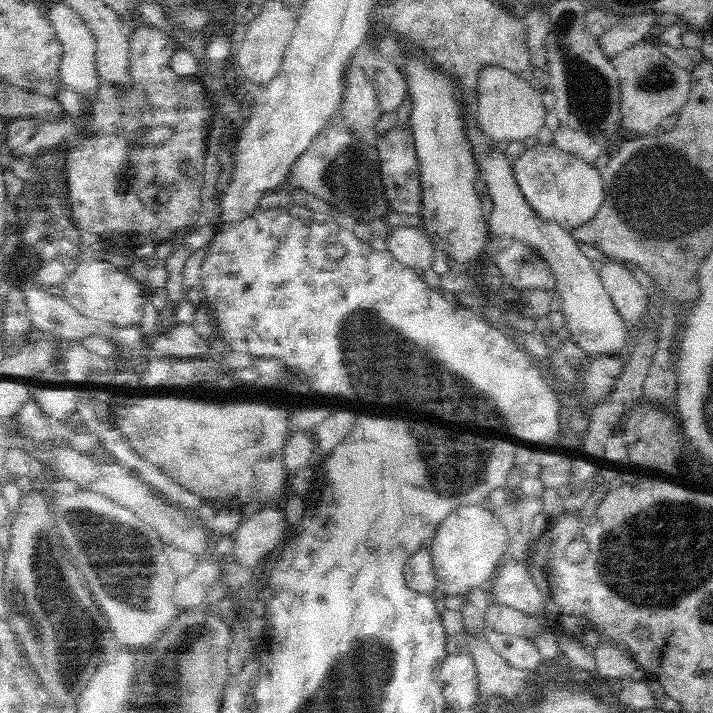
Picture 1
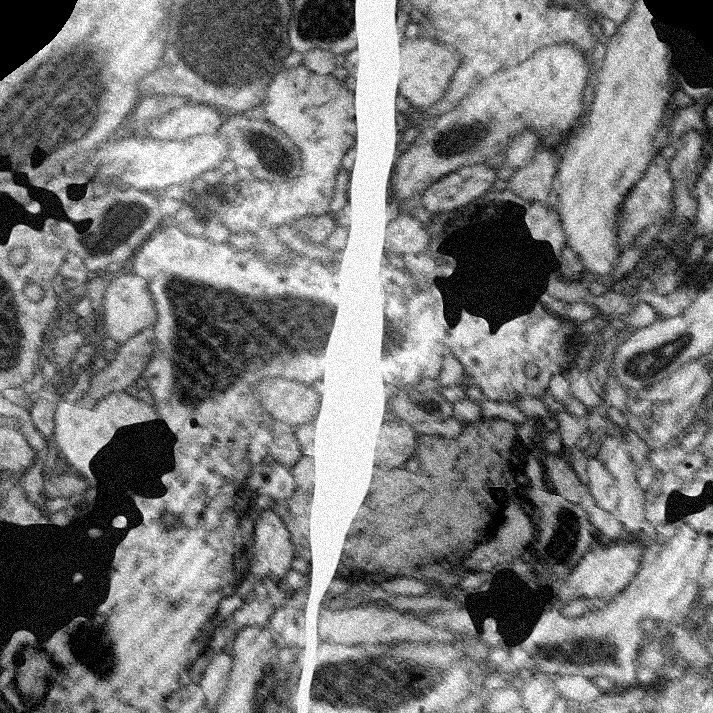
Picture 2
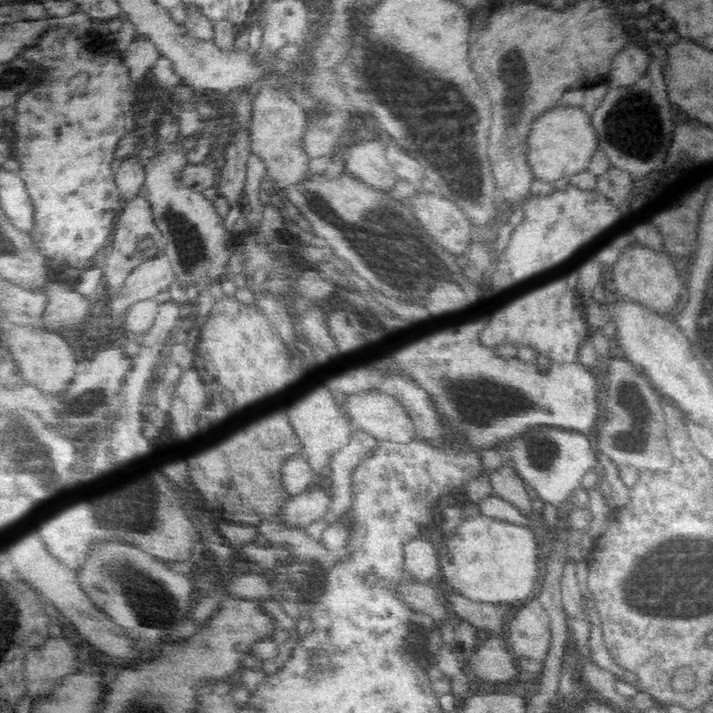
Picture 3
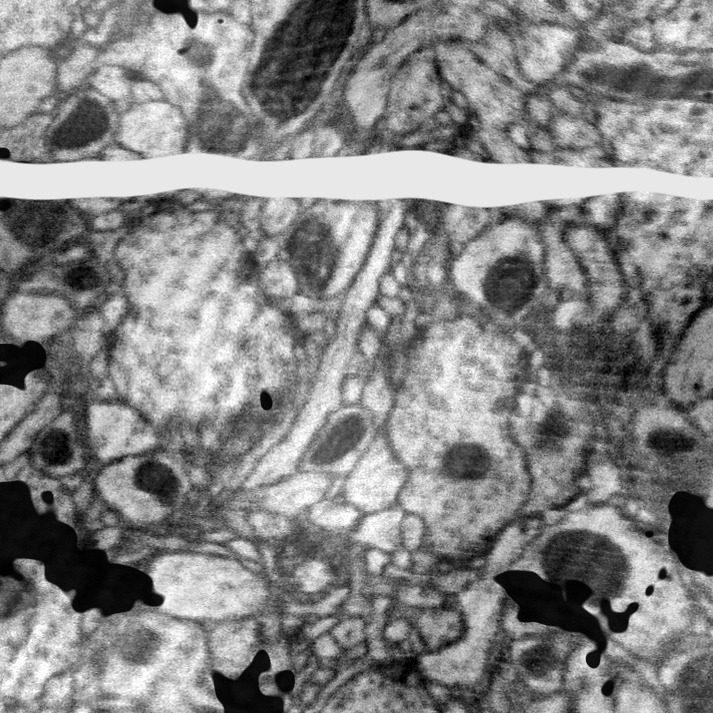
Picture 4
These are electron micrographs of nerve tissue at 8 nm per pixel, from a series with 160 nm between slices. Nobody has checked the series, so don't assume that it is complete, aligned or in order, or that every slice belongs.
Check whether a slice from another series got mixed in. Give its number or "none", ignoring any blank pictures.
none

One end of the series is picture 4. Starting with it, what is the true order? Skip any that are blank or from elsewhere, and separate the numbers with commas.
4, 3, 2, 1

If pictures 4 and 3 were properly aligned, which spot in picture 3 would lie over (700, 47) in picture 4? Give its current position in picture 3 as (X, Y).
(50, 42)

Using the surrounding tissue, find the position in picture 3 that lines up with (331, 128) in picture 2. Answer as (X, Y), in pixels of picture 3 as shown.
(543, 219)

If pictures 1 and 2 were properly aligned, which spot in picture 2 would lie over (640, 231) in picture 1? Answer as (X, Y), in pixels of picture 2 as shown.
(230, 72)

